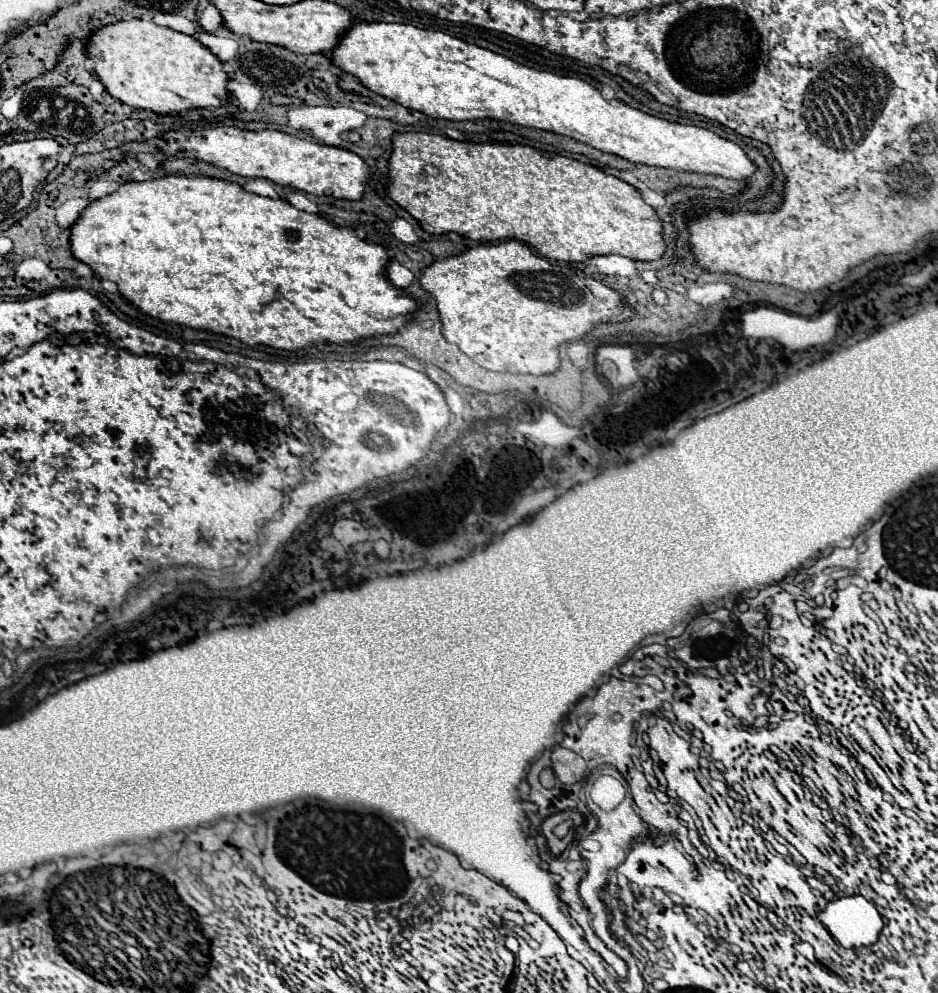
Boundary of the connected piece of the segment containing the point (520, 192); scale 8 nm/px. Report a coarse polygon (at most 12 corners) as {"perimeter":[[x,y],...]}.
{"perimeter":[[397,133],[389,197],[427,233],[551,261],[655,261],[663,223],[601,169]]}

